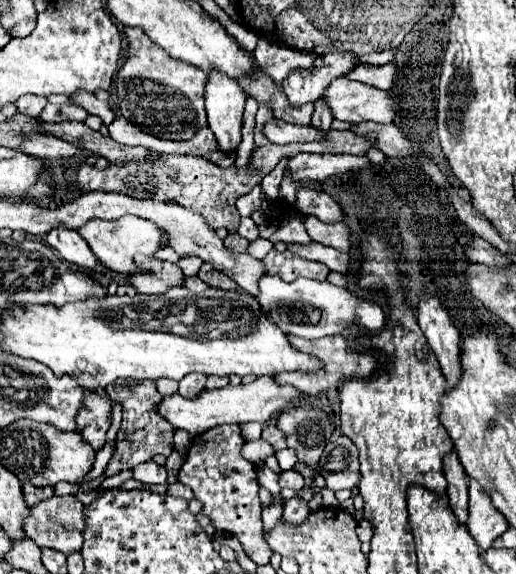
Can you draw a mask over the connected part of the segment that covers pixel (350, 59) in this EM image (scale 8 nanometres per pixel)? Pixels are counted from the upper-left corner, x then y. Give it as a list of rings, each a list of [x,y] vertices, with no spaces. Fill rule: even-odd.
[[[324,54],[314,60],[312,68],[292,70],[284,78],[282,88],[292,104],[316,102],[328,88],[328,82],[336,80],[344,70],[352,70],[352,66],[356,66],[354,54]]]

